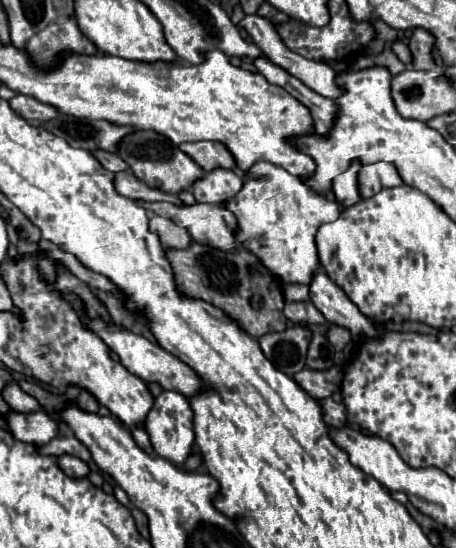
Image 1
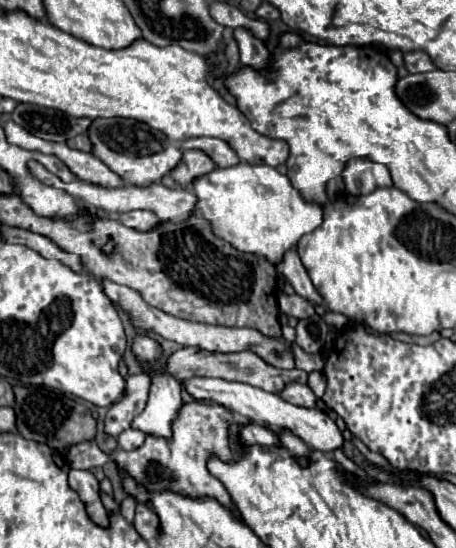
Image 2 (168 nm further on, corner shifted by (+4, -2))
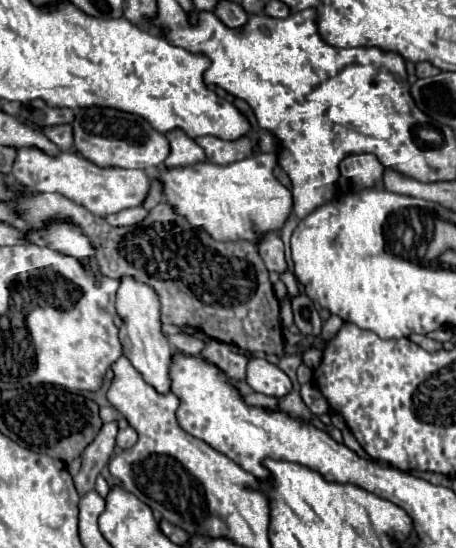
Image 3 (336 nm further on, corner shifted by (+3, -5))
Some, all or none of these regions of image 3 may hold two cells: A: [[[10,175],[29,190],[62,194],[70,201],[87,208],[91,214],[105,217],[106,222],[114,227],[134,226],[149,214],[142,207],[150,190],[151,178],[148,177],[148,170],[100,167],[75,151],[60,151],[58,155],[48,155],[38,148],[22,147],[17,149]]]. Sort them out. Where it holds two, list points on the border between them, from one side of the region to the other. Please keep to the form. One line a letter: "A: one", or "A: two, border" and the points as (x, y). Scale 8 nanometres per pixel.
A: two, border (141, 207), (127, 207), (104, 216)

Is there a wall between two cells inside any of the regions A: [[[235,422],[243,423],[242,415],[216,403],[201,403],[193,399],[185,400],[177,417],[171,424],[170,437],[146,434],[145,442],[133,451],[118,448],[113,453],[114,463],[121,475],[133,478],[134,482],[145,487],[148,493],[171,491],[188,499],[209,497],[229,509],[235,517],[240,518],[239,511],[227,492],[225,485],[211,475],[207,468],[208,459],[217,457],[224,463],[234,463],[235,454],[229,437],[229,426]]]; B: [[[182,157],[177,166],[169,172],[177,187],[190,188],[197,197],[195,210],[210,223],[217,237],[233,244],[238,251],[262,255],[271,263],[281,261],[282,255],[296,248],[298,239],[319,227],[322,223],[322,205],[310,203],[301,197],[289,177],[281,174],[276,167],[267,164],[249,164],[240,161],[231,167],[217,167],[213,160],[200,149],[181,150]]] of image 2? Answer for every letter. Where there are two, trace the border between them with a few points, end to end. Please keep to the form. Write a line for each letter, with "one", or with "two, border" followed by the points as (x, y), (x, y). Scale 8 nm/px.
A: one
B: two, border (215, 168), (198, 175), (189, 184), (190, 187)

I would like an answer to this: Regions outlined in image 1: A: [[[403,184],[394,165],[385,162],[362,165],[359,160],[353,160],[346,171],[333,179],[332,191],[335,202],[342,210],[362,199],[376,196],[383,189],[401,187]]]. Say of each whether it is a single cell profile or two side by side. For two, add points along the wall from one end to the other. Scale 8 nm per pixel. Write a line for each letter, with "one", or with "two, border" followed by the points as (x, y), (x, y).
A: two, border (362, 165), (359, 170), (358, 180), (359, 192), (362, 198)

